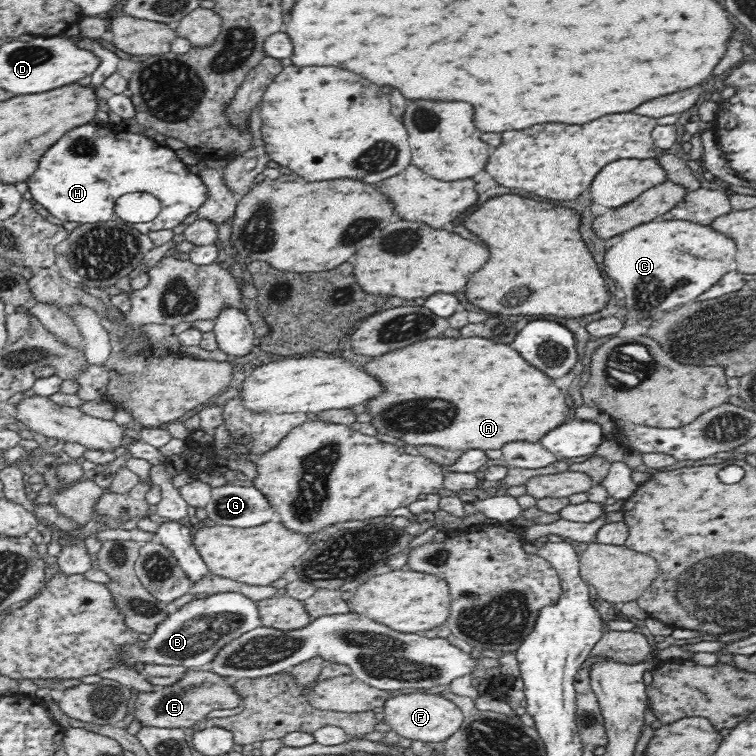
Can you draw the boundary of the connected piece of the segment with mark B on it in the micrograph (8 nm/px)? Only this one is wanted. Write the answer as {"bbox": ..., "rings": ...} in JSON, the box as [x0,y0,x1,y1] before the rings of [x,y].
{"bbox":[115,592,262,669],"rings":[[[220,592],[202,599],[192,599],[183,605],[181,610],[168,613],[166,618],[156,625],[148,640],[120,645],[115,666],[134,668],[138,664],[161,664],[200,669],[210,664],[226,644],[258,627],[262,627],[262,623],[256,602],[242,594]]]}

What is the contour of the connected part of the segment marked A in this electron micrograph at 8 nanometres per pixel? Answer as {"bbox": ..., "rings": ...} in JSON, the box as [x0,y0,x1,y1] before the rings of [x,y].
{"bbox":[362,338,568,452],"rings":[[[428,338],[422,342],[410,344],[406,348],[392,350],[388,354],[376,356],[376,358],[368,360],[362,369],[366,371],[366,374],[370,374],[370,377],[374,377],[376,381],[380,382],[382,388],[386,388],[378,396],[362,403],[366,407],[365,413],[371,418],[369,422],[376,431],[375,437],[380,442],[384,442],[384,436],[392,436],[396,440],[402,440],[405,444],[412,444],[416,447],[438,446],[444,450],[460,450],[462,452],[467,450],[501,450],[504,444],[510,444],[510,442],[538,442],[549,430],[564,423],[564,418],[568,414],[568,408],[564,404],[565,393],[558,390],[550,378],[546,378],[538,370],[530,368],[510,346],[496,344],[496,342],[486,340],[486,338]]]}

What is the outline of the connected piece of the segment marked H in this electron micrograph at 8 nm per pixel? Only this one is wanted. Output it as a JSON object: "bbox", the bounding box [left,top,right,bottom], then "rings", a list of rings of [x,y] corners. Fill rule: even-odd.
{"bbox":[27,123,207,233],"rings":[[[86,123],[72,128],[68,134],[61,136],[40,157],[37,169],[27,178],[27,186],[32,201],[41,204],[52,216],[63,220],[63,222],[78,222],[86,224],[93,222],[108,222],[120,219],[114,210],[114,202],[130,192],[147,192],[158,198],[161,210],[158,216],[150,222],[134,223],[142,233],[153,230],[171,229],[180,224],[188,214],[196,212],[200,205],[206,200],[207,188],[196,170],[186,166],[171,149],[158,146],[154,139],[148,140],[141,134],[132,133],[126,138],[126,144],[122,142],[116,152],[104,152],[104,150],[116,150],[116,142],[104,136],[104,128],[98,128],[96,124]]]}

